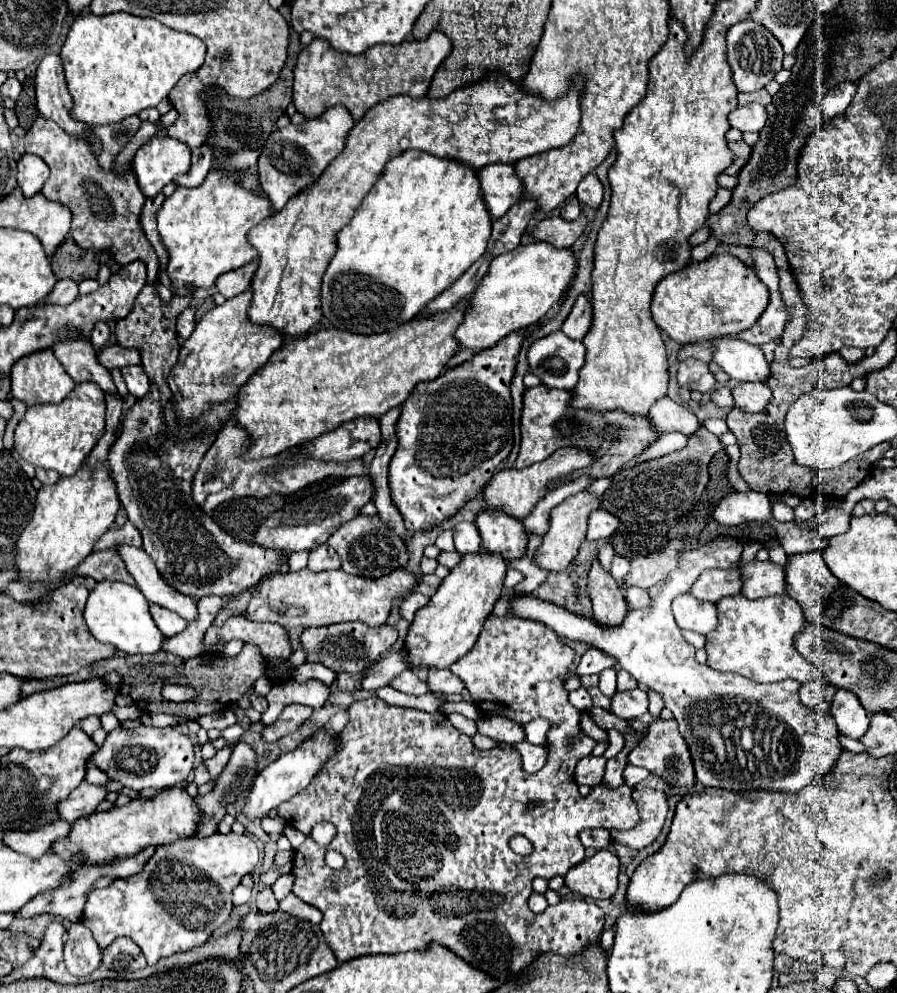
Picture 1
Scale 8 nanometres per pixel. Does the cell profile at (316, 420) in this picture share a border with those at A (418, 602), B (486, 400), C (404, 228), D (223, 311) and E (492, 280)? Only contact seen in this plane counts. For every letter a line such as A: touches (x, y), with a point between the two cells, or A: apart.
A: apart
B: touches (420, 382)
C: touches (373, 333)
D: touches (261, 367)
E: touches (459, 324)

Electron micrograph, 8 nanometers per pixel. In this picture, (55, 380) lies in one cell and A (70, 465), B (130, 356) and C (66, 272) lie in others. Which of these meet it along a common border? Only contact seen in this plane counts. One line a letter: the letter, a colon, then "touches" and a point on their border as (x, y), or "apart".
A: touches (54, 402)
B: apart
C: apart

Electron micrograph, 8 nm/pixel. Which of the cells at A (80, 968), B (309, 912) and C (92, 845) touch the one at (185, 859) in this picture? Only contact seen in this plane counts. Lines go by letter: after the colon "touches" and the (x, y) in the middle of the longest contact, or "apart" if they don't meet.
A: touches (91, 934)
B: apart
C: touches (174, 840)

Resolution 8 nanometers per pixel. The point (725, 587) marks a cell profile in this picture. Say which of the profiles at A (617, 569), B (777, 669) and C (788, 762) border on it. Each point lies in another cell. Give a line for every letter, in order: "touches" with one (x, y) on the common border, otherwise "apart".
A: apart
B: touches (727, 596)
C: touches (709, 569)

